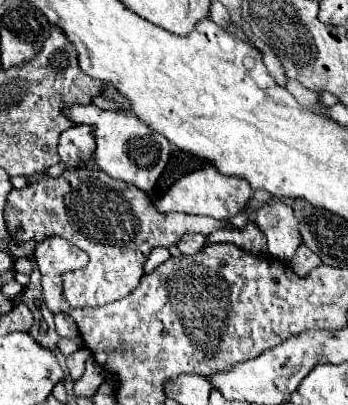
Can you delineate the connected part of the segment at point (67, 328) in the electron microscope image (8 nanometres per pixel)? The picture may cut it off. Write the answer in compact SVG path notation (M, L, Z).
M58 313L54 316L54 322L56 331L62 338L75 338L78 336L77 325L71 317Z

